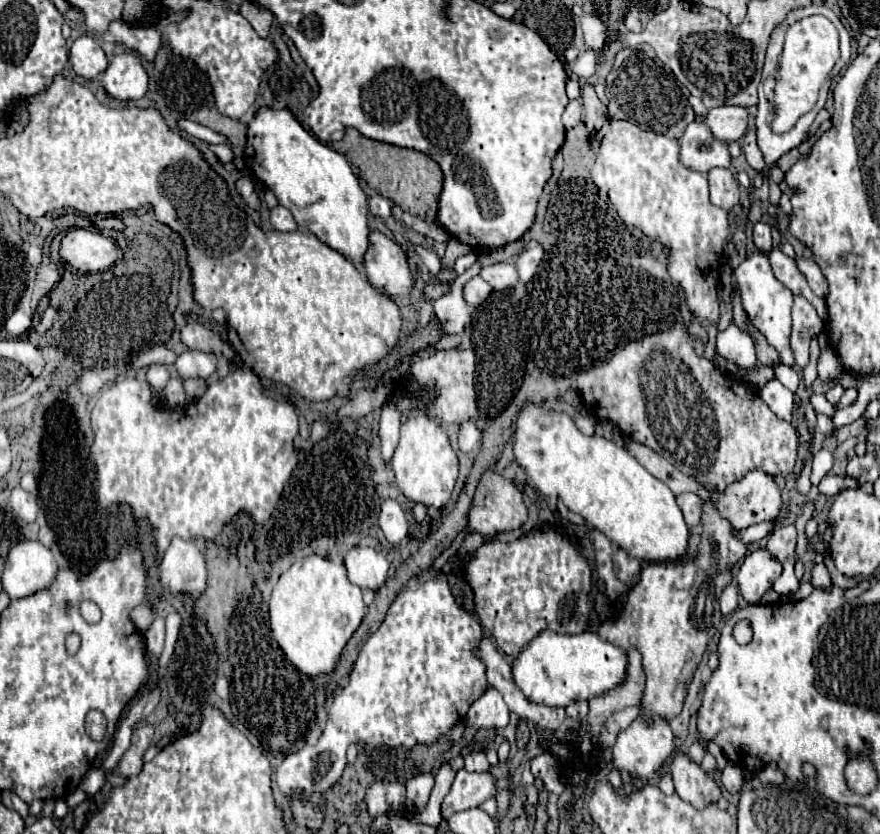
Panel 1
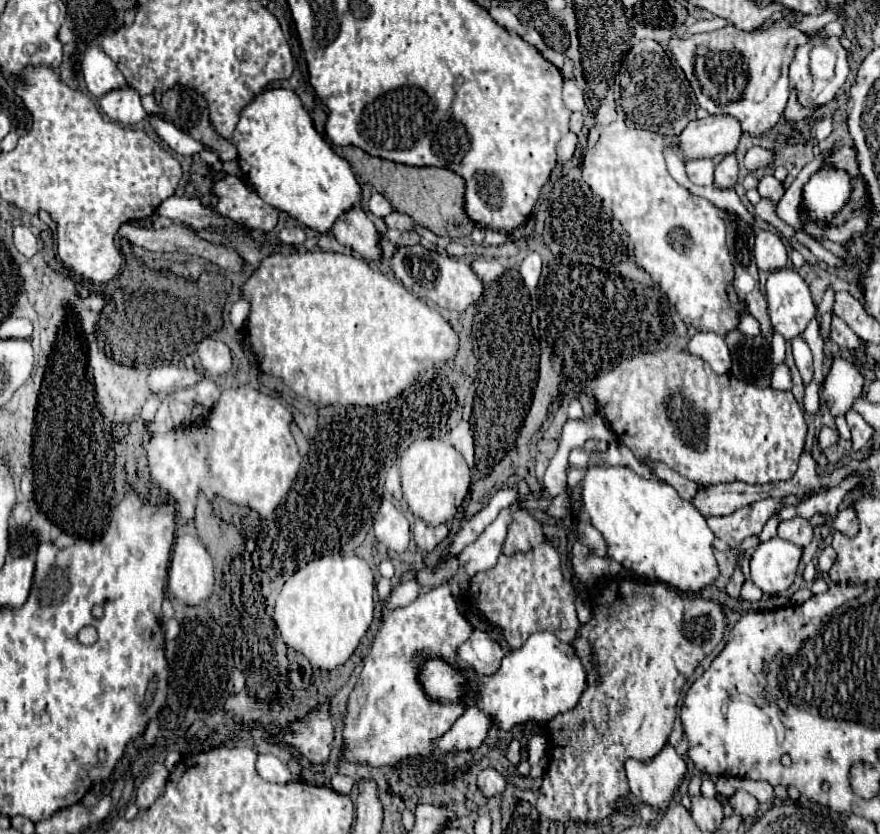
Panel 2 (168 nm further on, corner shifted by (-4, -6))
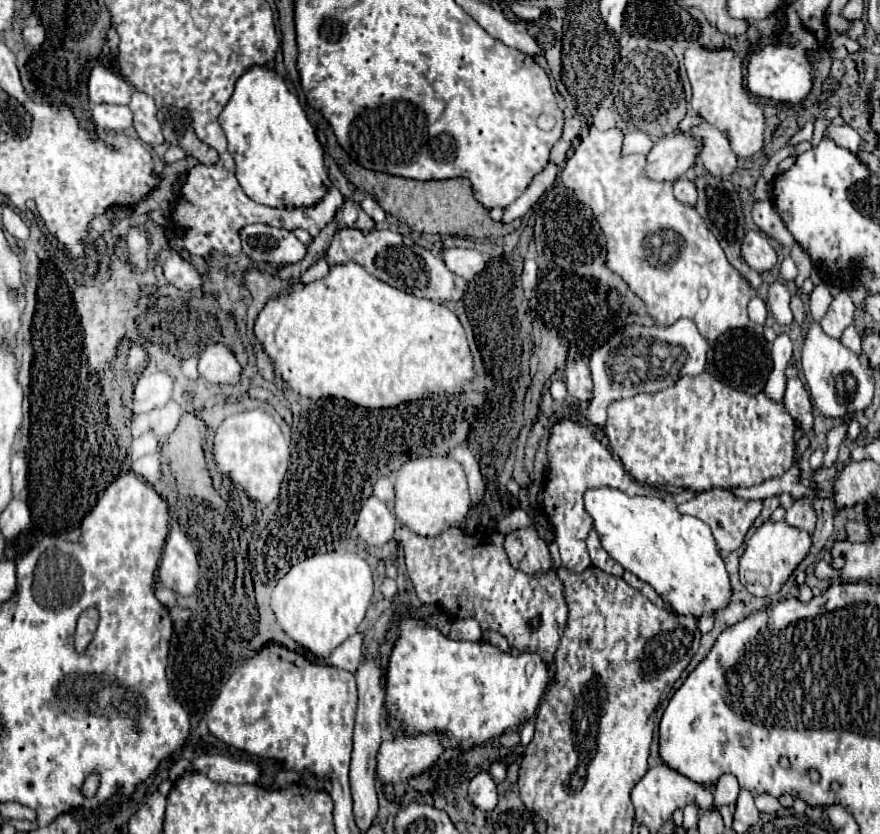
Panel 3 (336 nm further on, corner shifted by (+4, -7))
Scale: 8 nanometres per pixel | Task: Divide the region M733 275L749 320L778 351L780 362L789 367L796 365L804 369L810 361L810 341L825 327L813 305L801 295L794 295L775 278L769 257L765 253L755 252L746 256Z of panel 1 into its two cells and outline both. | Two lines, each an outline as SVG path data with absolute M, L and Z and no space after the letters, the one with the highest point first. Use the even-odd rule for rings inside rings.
M755 252L746 256L739 267L735 269L733 275L734 284L740 291L742 304L749 320L761 334L765 335L767 342L778 351L780 362L789 367L794 367L796 363L790 347L794 294L775 278L769 257L765 253Z
M794 295L790 347L798 368L804 369L809 364L810 341L824 327L813 305L801 295Z

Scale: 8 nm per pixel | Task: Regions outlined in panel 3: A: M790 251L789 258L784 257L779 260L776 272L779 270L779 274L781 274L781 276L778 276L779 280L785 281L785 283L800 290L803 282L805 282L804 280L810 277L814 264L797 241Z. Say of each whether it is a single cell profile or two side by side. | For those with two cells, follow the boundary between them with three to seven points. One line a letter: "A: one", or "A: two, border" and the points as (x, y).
A: two, border (790, 257), (797, 269), (793, 284)

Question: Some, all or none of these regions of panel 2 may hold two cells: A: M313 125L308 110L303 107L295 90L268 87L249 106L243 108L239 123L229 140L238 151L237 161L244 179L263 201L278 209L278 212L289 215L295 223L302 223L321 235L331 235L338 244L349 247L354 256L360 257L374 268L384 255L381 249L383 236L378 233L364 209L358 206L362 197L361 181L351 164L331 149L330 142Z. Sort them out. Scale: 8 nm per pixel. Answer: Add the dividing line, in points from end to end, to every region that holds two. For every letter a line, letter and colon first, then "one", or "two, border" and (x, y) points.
A: two, border (357, 205), (352, 206), (335, 221), (330, 228), (329, 234)

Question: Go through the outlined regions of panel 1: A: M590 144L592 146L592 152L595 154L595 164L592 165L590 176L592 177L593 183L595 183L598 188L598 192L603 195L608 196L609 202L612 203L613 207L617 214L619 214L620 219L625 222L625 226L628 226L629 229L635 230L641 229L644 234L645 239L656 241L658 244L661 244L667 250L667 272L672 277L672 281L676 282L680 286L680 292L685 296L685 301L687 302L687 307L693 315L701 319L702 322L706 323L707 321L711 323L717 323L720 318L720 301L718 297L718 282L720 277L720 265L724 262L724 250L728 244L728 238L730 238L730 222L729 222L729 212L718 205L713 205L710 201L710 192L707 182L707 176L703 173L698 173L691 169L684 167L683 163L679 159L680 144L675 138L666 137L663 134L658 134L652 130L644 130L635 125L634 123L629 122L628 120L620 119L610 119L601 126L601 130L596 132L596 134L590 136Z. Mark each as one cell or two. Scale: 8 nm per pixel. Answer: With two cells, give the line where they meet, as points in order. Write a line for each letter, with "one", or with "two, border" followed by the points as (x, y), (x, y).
A: one

